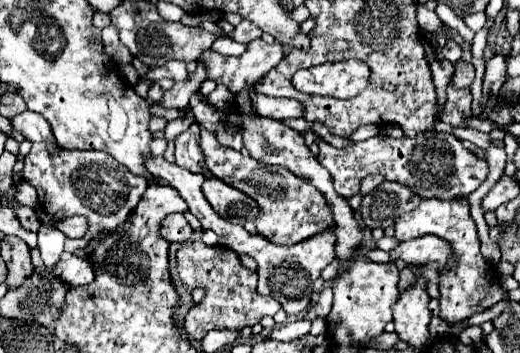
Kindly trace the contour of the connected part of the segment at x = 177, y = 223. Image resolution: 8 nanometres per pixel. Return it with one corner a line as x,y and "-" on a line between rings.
172,213
162,221
160,235
170,243
186,243
192,235
192,227
182,213

